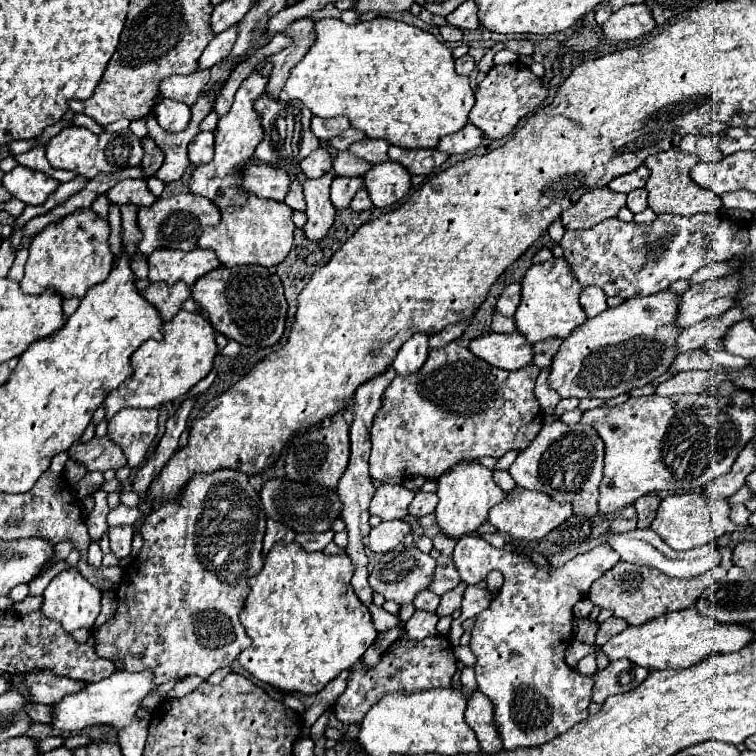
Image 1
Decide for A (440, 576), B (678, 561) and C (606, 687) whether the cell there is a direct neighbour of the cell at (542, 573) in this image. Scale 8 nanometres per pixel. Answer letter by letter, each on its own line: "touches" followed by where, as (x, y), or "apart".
A: touches (456, 568)
B: touches (613, 550)
C: touches (592, 688)

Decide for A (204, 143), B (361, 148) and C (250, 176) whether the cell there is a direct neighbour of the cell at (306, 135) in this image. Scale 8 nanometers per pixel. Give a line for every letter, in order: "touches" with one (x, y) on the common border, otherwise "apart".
A: apart
B: apart
C: touches (270, 164)

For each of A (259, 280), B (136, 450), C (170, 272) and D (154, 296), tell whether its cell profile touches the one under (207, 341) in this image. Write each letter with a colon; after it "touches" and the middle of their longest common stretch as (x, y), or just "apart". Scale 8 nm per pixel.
A: touches (208, 320)
B: touches (145, 407)
C: apart
D: touches (173, 316)

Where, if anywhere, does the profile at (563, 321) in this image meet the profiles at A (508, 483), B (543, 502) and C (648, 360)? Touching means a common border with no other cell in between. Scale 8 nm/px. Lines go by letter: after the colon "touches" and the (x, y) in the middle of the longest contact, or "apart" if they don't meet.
A: apart
B: apart
C: touches (573, 330)

